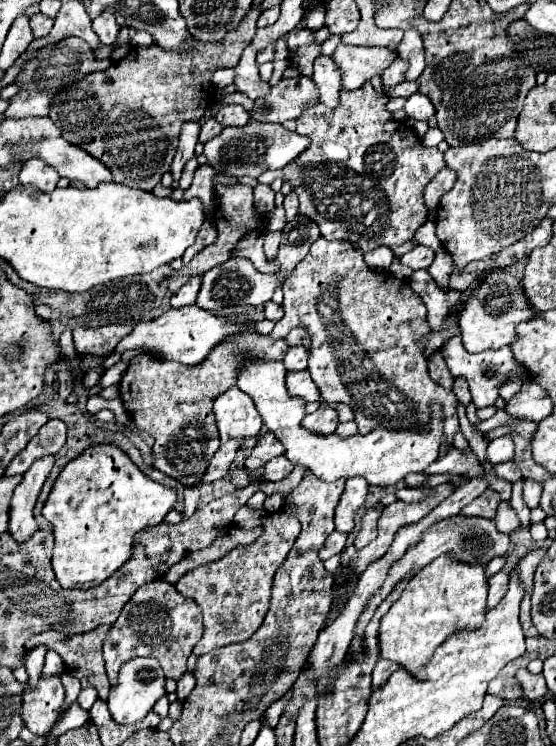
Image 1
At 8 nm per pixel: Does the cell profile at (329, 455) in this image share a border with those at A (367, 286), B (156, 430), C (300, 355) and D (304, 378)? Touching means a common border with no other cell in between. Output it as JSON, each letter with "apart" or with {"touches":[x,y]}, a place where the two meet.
{"A":{"touches":[420,427]},"B":{"touches":[250,359]},"C":{"touches":[284,365]},"D":{"touches":[289,391]}}

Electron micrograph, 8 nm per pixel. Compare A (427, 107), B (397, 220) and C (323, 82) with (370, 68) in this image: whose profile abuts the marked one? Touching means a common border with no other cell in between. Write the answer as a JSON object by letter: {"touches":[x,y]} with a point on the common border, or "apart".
{"A":"apart","B":{"touches":[357,88]},"C":{"touches":[340,71]}}

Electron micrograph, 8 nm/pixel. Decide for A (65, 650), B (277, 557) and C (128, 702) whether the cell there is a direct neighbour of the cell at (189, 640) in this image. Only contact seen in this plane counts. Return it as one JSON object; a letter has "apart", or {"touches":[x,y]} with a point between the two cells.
{"A":{"touches":[103,656]},"B":{"touches":[199,609]},"C":{"touches":[140,656]}}

